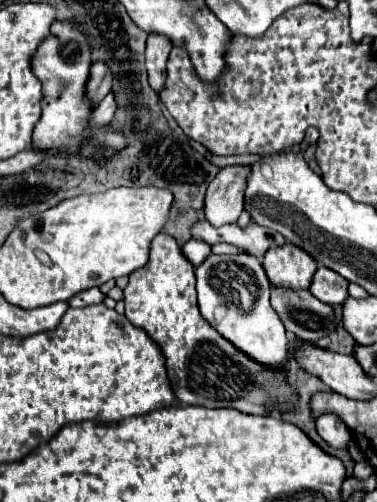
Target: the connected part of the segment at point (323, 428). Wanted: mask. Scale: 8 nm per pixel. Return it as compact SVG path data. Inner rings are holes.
M325 412L323 416L317 418L317 432L333 448L345 448L351 438L351 432L345 426L345 422L341 422L341 418L333 412Z

